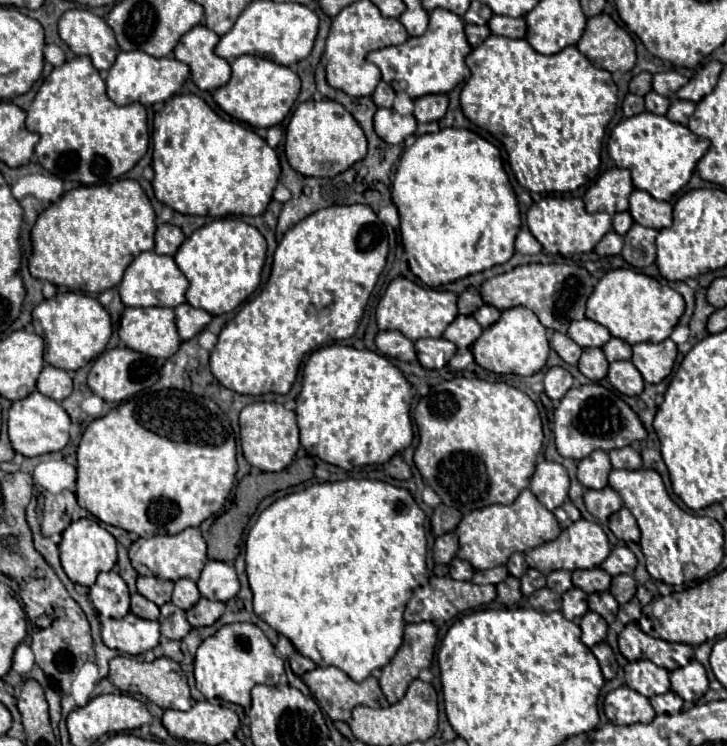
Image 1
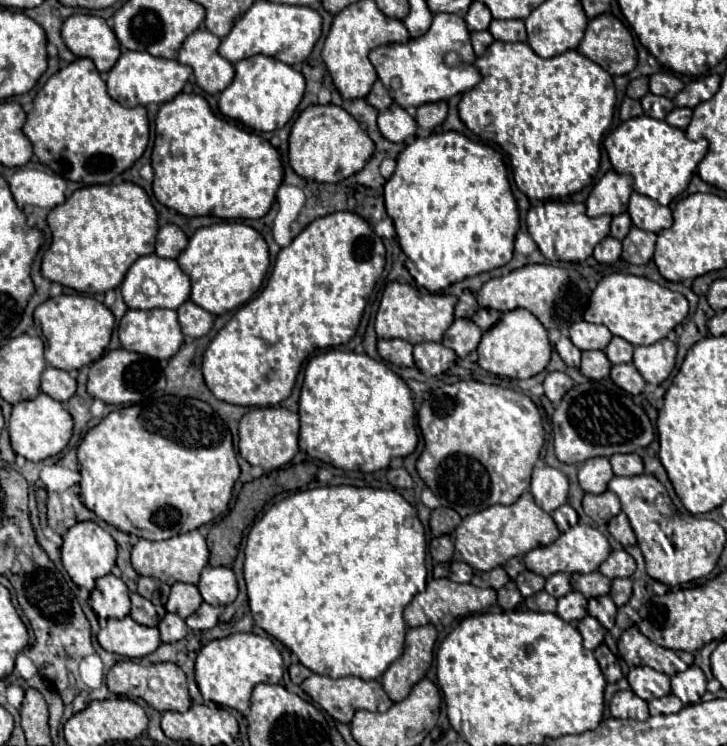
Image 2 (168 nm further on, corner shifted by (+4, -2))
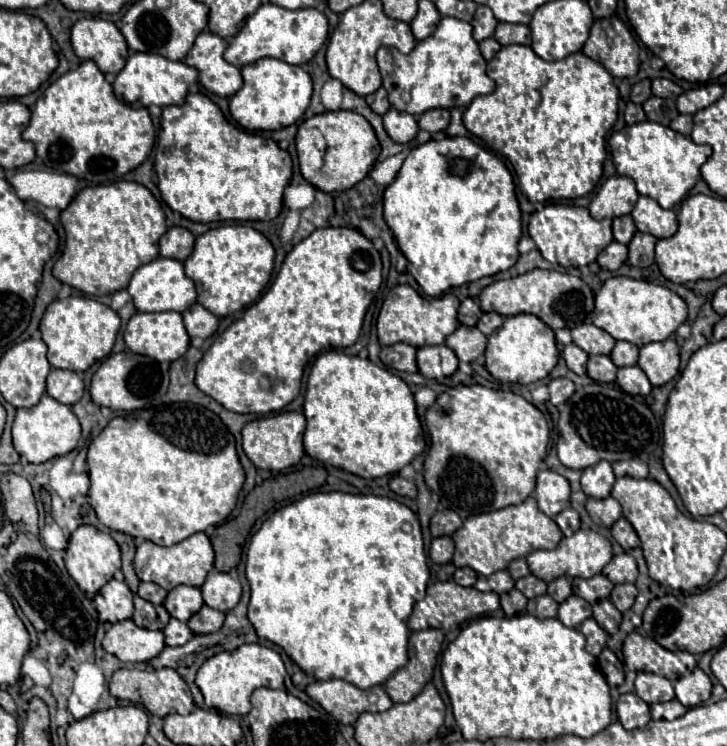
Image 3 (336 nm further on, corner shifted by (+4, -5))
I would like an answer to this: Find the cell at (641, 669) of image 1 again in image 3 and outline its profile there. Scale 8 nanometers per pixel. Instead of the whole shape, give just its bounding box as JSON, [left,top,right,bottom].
[636,672,674,704]

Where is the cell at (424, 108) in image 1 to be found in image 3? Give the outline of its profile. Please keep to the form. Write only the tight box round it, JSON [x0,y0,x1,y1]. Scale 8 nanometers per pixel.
[418,108,450,134]

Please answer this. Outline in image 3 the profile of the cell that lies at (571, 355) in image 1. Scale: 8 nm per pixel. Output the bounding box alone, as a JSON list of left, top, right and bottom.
[562,344,588,376]

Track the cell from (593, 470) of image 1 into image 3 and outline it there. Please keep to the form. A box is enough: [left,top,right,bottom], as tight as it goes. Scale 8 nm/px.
[582,460,614,498]

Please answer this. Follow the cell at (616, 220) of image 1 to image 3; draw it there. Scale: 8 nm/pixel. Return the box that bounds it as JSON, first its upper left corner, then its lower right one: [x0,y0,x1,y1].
[612,214,636,244]

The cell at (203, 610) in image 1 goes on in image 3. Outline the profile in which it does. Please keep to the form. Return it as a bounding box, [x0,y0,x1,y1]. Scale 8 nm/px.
[188,606,224,634]

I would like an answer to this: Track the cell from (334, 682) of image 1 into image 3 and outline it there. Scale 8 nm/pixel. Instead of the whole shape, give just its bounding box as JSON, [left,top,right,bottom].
[306,680,394,724]

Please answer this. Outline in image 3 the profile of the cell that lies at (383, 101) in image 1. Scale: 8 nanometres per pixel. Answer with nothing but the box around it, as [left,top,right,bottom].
[366,88,390,116]

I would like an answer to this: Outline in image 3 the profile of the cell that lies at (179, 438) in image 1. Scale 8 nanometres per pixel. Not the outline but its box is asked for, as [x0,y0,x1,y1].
[86,402,244,546]

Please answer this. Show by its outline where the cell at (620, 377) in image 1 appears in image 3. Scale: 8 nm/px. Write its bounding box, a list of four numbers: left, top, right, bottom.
[616,366,652,396]

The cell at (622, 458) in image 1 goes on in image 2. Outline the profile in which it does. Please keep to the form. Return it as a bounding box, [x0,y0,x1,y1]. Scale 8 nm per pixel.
[610,453,644,477]

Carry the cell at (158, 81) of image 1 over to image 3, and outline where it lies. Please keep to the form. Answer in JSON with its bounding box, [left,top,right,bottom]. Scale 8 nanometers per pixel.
[112,52,198,106]

